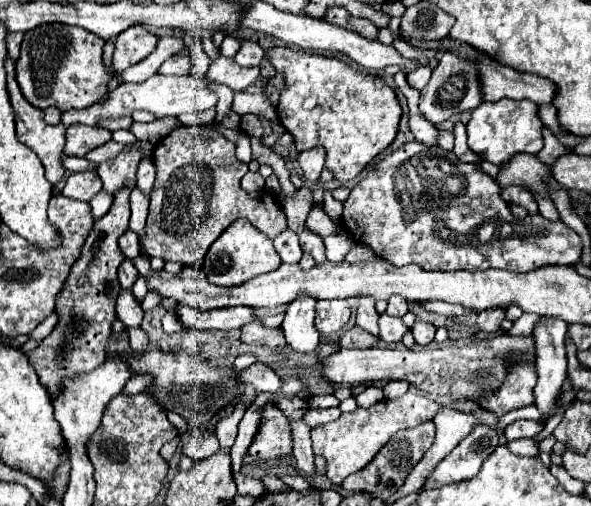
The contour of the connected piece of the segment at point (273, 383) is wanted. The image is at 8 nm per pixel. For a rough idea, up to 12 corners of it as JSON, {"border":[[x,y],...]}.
{"border":[[256,362],[240,380],[260,392],[278,392],[282,382],[270,366]]}

